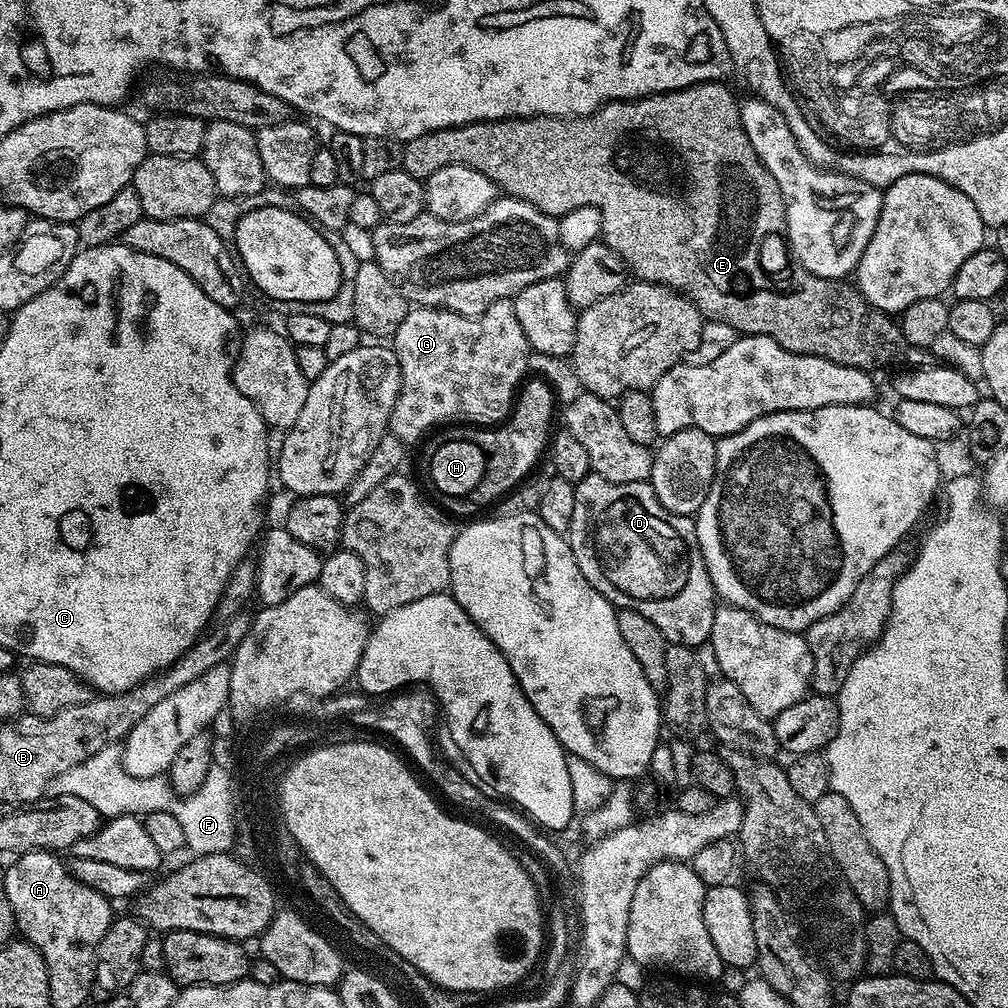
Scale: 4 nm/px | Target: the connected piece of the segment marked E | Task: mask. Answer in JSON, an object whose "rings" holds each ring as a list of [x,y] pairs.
{"rings":[[[724,82],[692,84],[688,88],[679,88],[673,92],[653,92],[650,96],[641,96],[639,100],[614,100],[611,104],[603,104],[597,112],[591,112],[589,116],[518,116],[514,120],[483,120],[473,124],[463,124],[457,128],[439,128],[404,144],[403,169],[414,178],[425,181],[430,174],[434,174],[434,170],[442,170],[442,166],[447,164],[470,166],[478,170],[478,174],[486,174],[486,178],[490,178],[490,182],[494,182],[505,197],[533,204],[539,212],[557,218],[572,210],[578,210],[579,207],[596,207],[601,212],[600,236],[603,243],[608,244],[610,250],[614,250],[614,254],[624,259],[631,275],[637,281],[661,284],[663,288],[681,292],[699,310],[701,316],[726,322],[726,326],[734,326],[738,334],[774,338],[778,346],[794,354],[826,358],[830,362],[838,362],[842,366],[854,366],[866,373],[871,373],[872,368],[884,368],[887,364],[896,364],[904,355],[905,365],[927,365],[930,360],[929,353],[923,348],[910,347],[899,323],[889,313],[871,305],[856,286],[851,283],[848,285],[844,280],[827,280],[816,276],[794,262],[788,247],[788,223],[782,190],[778,190],[774,174],[766,170],[766,166],[750,144],[750,139],[747,138],[746,130],[742,126],[738,99],[736,100],[735,94],[726,85]]]}

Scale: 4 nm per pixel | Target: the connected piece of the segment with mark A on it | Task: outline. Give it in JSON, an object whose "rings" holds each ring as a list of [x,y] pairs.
{"rings":[[[50,852],[17,855],[2,880],[19,935],[32,944],[44,960],[48,957],[48,940],[97,940],[100,944],[114,919],[110,900],[76,880],[69,865],[60,859]]]}

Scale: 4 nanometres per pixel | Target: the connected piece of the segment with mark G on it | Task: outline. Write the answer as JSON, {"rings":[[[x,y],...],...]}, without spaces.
{"rings":[[[511,300],[494,302],[481,316],[463,316],[448,312],[445,308],[413,307],[398,326],[394,342],[400,367],[400,393],[390,414],[388,431],[393,432],[406,446],[412,446],[420,435],[419,440],[433,426],[444,426],[449,422],[499,425],[511,413],[518,389],[529,371],[530,349]]]}

